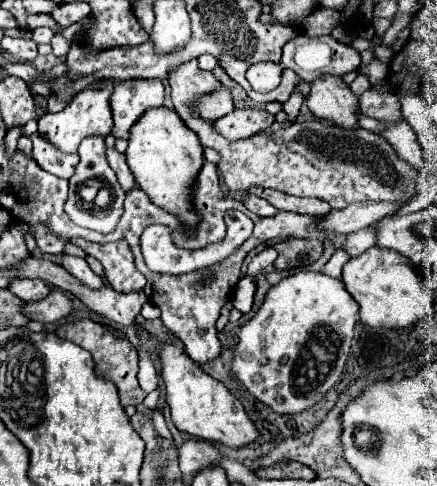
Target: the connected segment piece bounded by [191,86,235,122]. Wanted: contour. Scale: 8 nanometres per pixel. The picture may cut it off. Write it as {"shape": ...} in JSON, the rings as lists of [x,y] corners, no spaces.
{"shape":[[[225,86],[217,88],[217,92],[211,92],[207,96],[199,96],[199,100],[195,100],[195,104],[191,106],[195,108],[195,112],[199,112],[203,120],[213,120],[213,122],[235,110],[231,92]]]}

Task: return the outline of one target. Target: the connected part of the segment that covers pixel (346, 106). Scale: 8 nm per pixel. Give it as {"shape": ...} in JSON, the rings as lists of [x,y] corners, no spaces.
{"shape":[[[337,76],[311,82],[307,106],[315,118],[327,120],[339,128],[359,128],[359,98]]]}

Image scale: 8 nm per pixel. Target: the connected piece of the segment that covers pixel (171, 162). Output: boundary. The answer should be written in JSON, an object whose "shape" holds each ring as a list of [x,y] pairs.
{"shape":[[[151,108],[131,128],[125,156],[137,186],[155,206],[177,216],[185,234],[191,236],[199,226],[199,216],[195,216],[195,208],[191,208],[191,196],[195,194],[195,176],[199,176],[199,168],[205,162],[203,148],[195,132],[191,132],[173,110]]]}

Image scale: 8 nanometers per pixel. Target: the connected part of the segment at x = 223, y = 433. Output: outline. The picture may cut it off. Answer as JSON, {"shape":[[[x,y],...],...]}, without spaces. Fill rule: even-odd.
{"shape":[[[165,342],[159,346],[163,364],[163,380],[167,386],[167,404],[171,408],[173,424],[179,432],[207,442],[219,442],[229,448],[243,448],[259,436],[255,424],[243,410],[243,404],[215,378],[205,374],[183,350],[183,342]]]}

